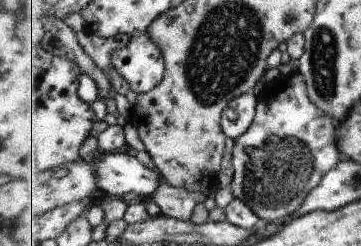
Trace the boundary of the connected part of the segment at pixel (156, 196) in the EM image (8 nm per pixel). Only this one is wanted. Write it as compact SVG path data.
M162 178L160 188L147 200L143 200L143 202L149 201L155 203L164 215L189 221L191 215L193 215L193 209L209 197L210 191L216 194L215 186L212 190L205 191L205 193L203 191L201 193L193 193L188 189L173 187Z

